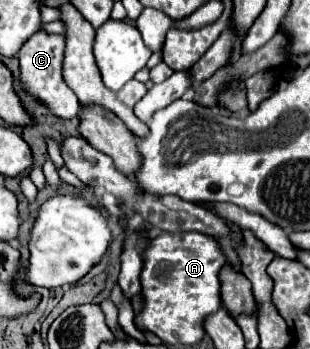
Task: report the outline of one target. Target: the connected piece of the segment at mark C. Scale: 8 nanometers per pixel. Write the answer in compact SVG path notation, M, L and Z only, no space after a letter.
M38 30L32 34L20 48L18 60L20 60L20 76L24 82L24 88L34 94L38 100L42 100L56 116L60 118L74 118L80 112L80 102L72 88L66 84L62 76L62 62L64 62L64 48L66 38L60 34L48 34L44 30Z

